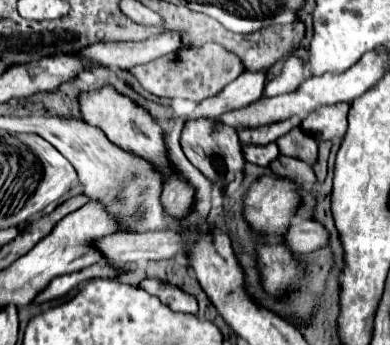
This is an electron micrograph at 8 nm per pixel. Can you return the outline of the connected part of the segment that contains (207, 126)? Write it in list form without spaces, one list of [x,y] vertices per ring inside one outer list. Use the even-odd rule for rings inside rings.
[[[199,117],[199,119],[189,119],[183,125],[181,131],[181,145],[185,149],[187,159],[211,181],[215,181],[219,187],[225,187],[227,183],[231,183],[235,179],[235,173],[243,173],[243,151],[241,151],[241,141],[237,137],[237,131],[233,127],[227,127],[223,123],[219,123],[217,119],[207,119],[207,117]]]

